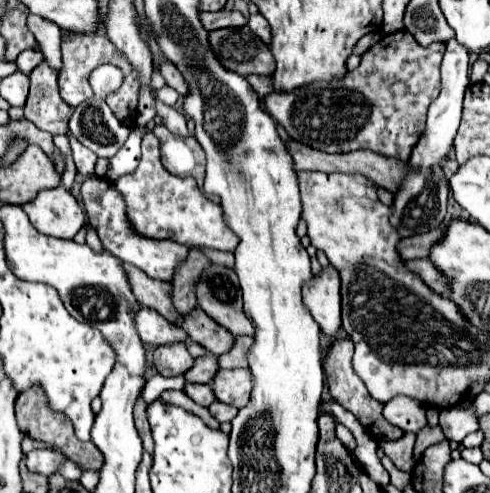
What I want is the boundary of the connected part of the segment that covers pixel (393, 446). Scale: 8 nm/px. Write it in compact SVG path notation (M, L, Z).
M405 433L397 441L385 441L379 443L385 451L385 455L395 463L397 469L401 471L411 471L415 461L413 461L413 445L415 445L415 433Z

